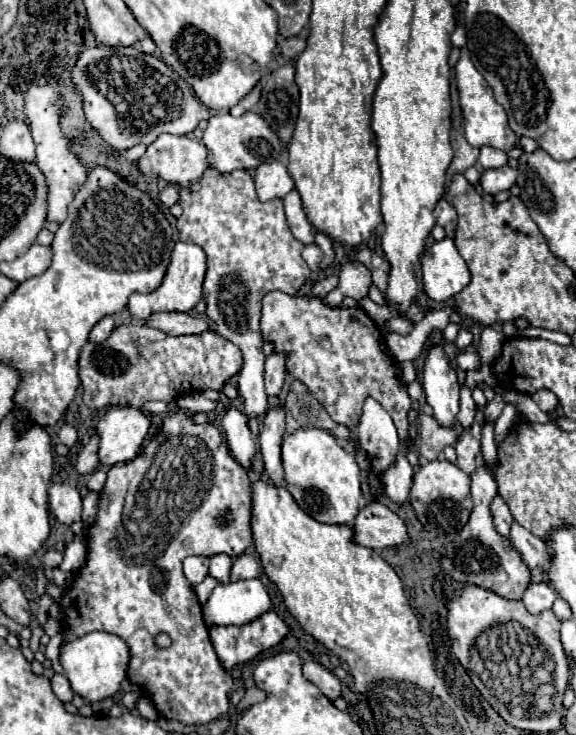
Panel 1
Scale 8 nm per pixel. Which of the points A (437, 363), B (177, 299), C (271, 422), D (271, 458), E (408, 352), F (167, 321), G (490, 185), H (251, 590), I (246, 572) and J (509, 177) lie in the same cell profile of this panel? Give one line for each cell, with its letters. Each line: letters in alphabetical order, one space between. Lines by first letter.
A
B
C D
E
F
G J
H
I

